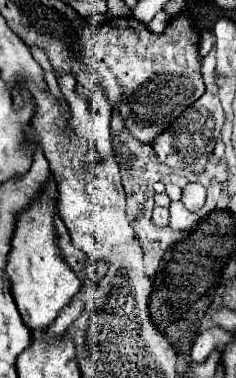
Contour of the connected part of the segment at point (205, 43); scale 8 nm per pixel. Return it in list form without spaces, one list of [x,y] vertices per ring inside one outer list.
[[[204,30],[200,33],[200,43],[199,43],[199,52],[204,57],[212,49],[215,37],[211,31]]]

